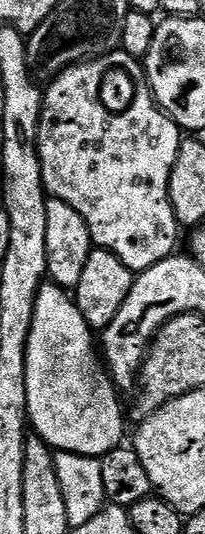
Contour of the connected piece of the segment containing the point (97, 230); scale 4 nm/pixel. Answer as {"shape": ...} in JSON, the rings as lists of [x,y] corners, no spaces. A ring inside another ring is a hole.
{"shape":[[[121,50],[109,52],[106,56],[97,56],[95,60],[83,60],[81,64],[74,64],[71,68],[65,68],[59,76],[55,76],[53,80],[49,81],[48,87],[45,89],[40,130],[38,131],[38,153],[40,154],[42,177],[47,193],[53,199],[68,202],[68,206],[72,206],[72,210],[76,210],[76,214],[80,214],[80,218],[84,218],[84,222],[90,231],[91,241],[97,247],[116,254],[116,258],[120,258],[120,262],[124,262],[124,266],[128,266],[136,274],[145,272],[156,262],[167,260],[170,256],[175,255],[174,243],[178,240],[180,225],[172,210],[172,202],[168,194],[168,182],[172,174],[172,166],[176,162],[176,154],[180,150],[183,139],[184,133],[179,128],[178,123],[171,116],[166,115],[151,96],[150,84],[146,81],[146,69],[140,63],[139,57],[130,56],[127,52]]]}

